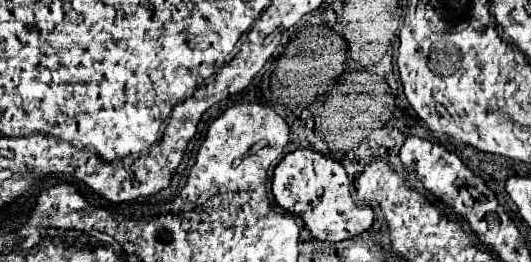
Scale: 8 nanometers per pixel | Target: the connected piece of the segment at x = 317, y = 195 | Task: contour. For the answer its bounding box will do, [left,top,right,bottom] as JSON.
[273,148,375,242]

